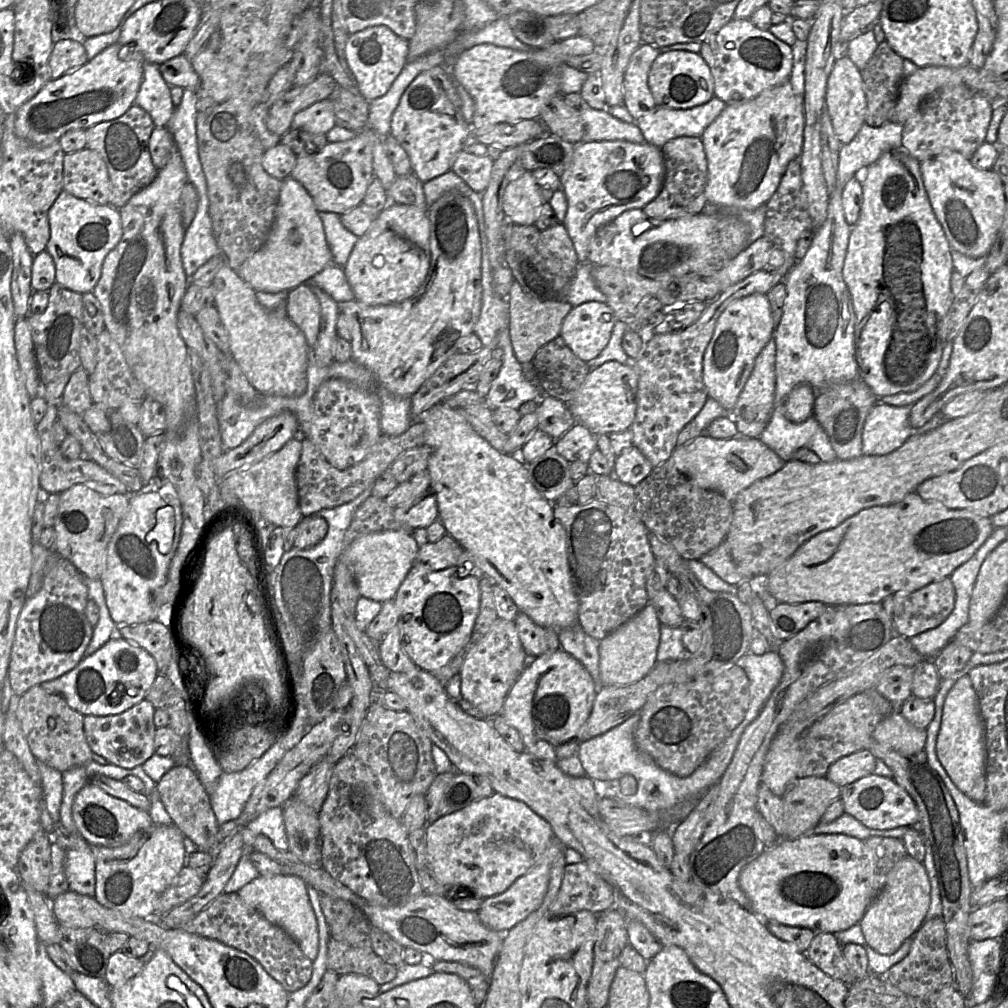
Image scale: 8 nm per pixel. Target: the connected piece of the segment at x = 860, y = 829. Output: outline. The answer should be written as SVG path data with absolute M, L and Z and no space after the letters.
M843 813L839 818L830 823L821 823L813 829L814 834L844 834L862 841L870 837L890 837L902 839L909 827L898 827L890 830L870 829L854 817Z

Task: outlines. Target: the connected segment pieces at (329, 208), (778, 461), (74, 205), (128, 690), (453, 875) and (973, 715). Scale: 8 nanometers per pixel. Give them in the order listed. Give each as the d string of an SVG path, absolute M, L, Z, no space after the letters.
M365 128L353 139L328 143L316 154L296 156L296 163L290 176L305 188L318 212L331 212L342 216L362 204L369 184L374 178L373 147L377 138L381 137L372 129Z
M705 433L677 446L670 459L675 467L697 486L721 493L734 502L737 495L753 483L775 474L783 468L785 461L759 438L736 437L716 439Z
M63 190L49 209L48 221L50 236L45 251L50 254L55 265L55 283L80 294L92 292L100 278L105 256L118 244L122 236L119 210L76 198Z
M111 638L90 656L59 678L42 683L43 689L62 696L70 708L83 716L117 715L143 701L158 675L154 658L124 638Z
M499 793L425 827L428 866L445 887L465 886L485 899L503 893L540 860L555 834L525 803Z
M968 675L958 679L946 696L936 753L959 790L973 801L984 803L986 790L985 730L979 712L977 694Z

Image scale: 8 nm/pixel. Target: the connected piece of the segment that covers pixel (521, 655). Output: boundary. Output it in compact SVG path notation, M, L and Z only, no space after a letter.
M497 617L485 636L467 648L460 669L461 696L491 719L500 714L507 695L528 664L514 621Z

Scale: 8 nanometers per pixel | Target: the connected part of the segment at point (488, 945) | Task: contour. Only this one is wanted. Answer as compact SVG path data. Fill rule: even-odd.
M422 893L408 902L380 906L362 902L359 907L371 926L389 934L402 947L412 947L431 961L460 962L480 970L490 979L501 949L503 934L486 927L477 912L456 908L444 896Z

